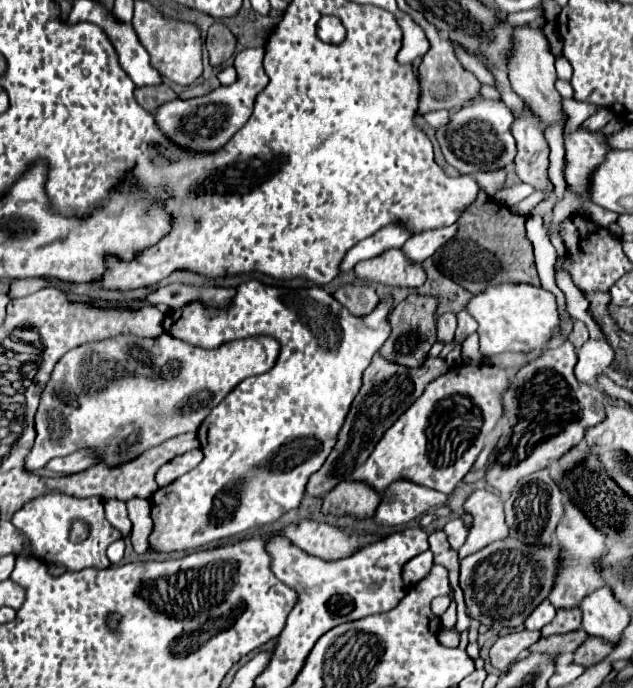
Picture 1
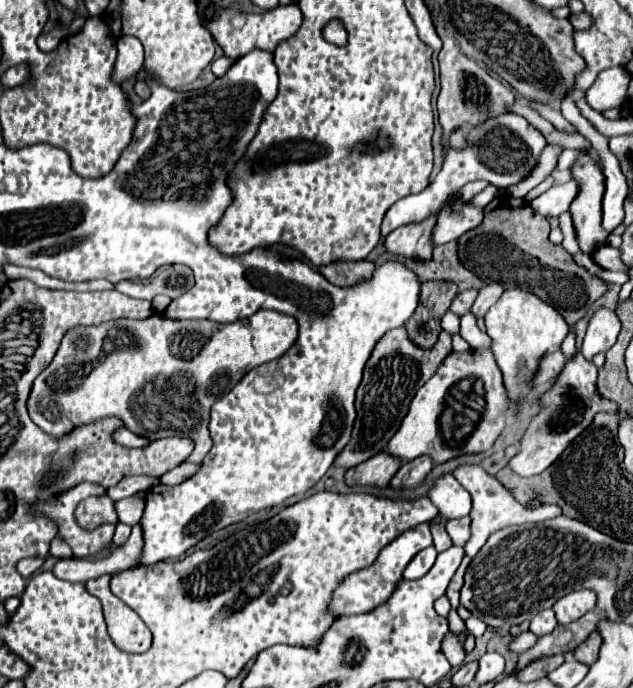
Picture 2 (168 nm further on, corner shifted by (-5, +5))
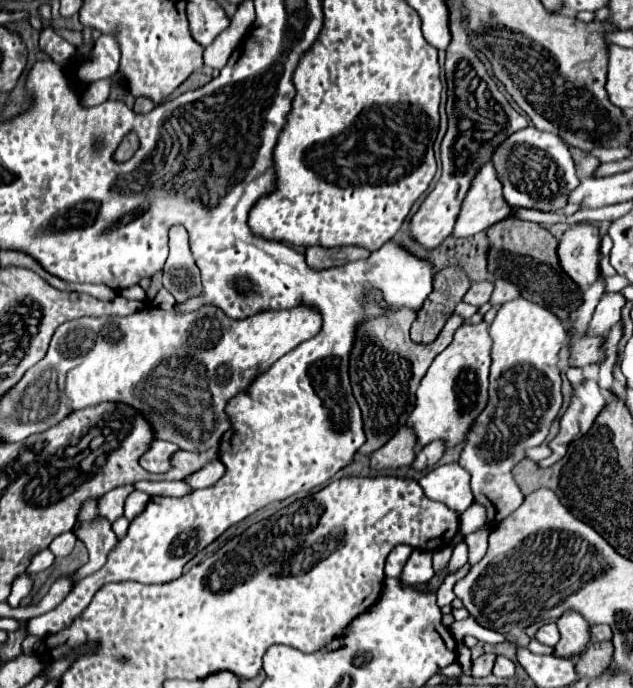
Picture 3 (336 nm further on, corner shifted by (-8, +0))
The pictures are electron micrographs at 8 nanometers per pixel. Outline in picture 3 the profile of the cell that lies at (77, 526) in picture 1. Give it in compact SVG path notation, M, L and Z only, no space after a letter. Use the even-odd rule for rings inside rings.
M128 484L128 486L120 486L120 488L108 492L106 496L102 496L98 502L98 514L108 518L110 522L120 518L124 514L124 500L132 490L134 490L134 486Z

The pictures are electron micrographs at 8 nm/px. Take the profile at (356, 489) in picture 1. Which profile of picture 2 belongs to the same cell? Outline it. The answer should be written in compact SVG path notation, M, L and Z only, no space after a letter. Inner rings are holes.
M377 453L375 457L367 459L365 463L357 465L357 467L351 467L347 473L345 473L345 485L353 487L353 485L359 485L359 487L365 487L365 485L373 485L373 487L387 487L391 477L399 471L401 467L401 461L387 455L387 453Z

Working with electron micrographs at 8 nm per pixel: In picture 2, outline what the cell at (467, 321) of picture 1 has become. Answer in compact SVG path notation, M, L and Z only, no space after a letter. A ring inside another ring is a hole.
M493 283L491 287L479 289L479 295L477 295L477 299L475 299L473 307L471 307L471 313L473 313L475 317L483 317L483 315L487 313L487 309L489 309L493 303L497 303L497 299L499 299L501 295L503 295L503 287L497 285L497 283Z

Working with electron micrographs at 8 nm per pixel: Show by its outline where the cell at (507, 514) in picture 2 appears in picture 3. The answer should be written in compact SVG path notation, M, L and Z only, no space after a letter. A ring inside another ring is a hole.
M524 298L506 302L498 310L494 322L490 324L490 336L494 346L488 404L472 424L472 432L466 434L460 454L460 466L464 466L472 476L474 500L484 504L488 510L486 526L464 538L470 550L470 564L484 558L490 530L512 514L524 500L512 478L512 468L526 458L528 448L540 446L546 440L550 426L560 412L562 380L558 352L568 338L562 322L550 310L544 310Z

